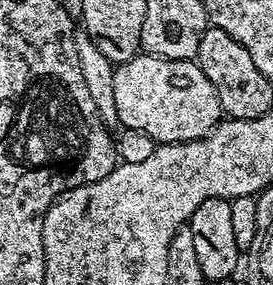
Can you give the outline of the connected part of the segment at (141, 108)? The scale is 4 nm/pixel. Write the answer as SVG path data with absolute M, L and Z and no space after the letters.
M147 55L131 57L129 61L114 68L114 103L118 107L118 119L123 128L146 131L146 135L150 135L150 139L154 139L157 145L201 141L222 120L214 83L210 83L210 79L202 75L195 60L175 61Z

